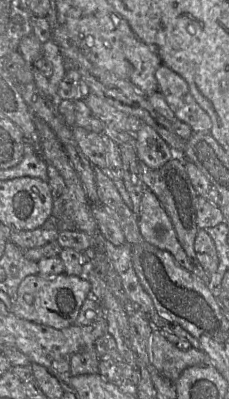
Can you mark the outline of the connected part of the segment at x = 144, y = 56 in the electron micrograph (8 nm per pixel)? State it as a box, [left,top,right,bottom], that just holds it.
[124,37,162,97]

